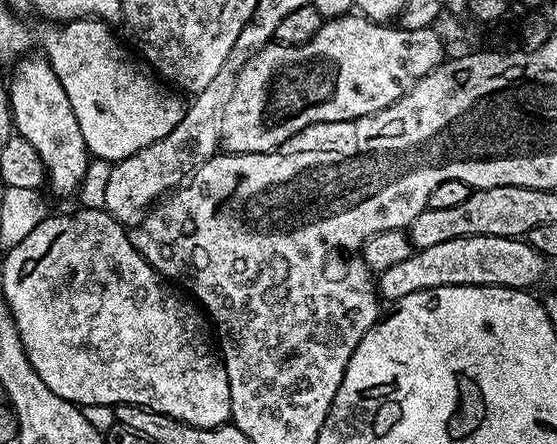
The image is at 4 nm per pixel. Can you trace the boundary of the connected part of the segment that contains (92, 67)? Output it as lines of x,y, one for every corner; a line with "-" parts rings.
70,19
59,25
48,25
40,39
44,42
43,54
51,63
54,73
58,73
58,81
62,81
66,97
70,97
74,117
78,117
78,125
82,125
82,141
86,141
89,156
115,161
130,157
138,153
138,149
146,149
146,145
170,134
174,125
182,121
186,103
179,99
181,96
175,90
167,86
156,87
157,76
145,70
127,46
120,47
108,27
111,26
102,19

